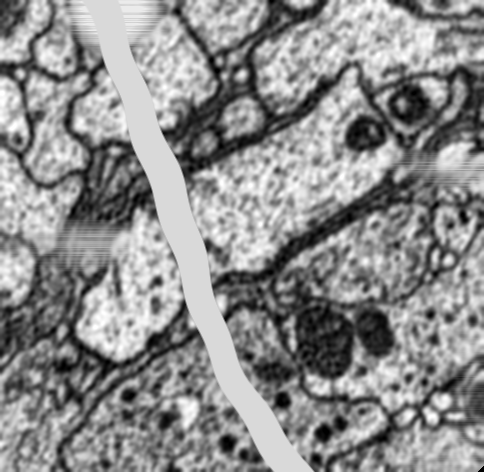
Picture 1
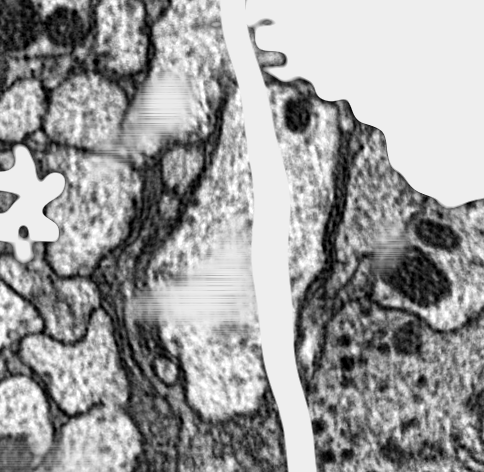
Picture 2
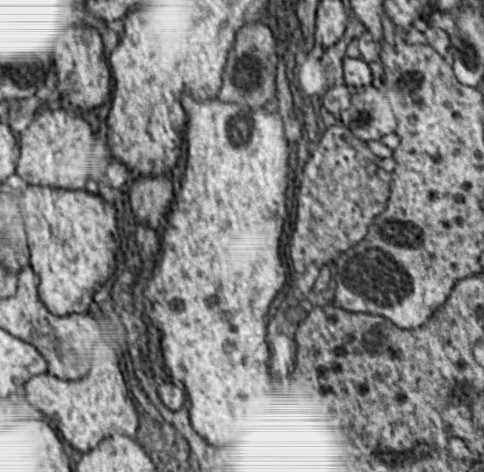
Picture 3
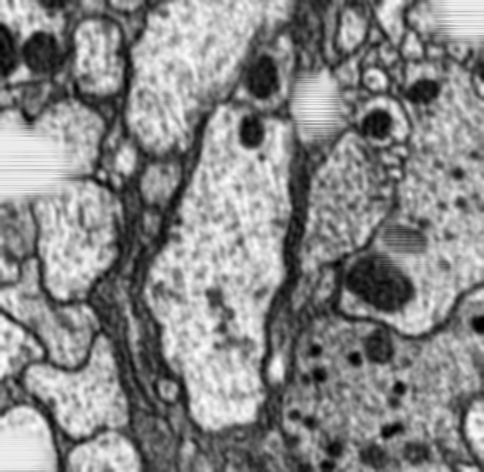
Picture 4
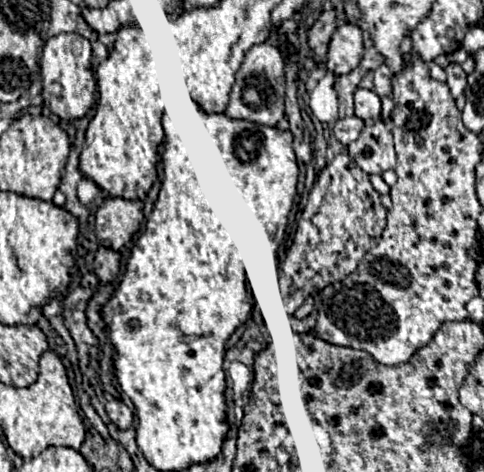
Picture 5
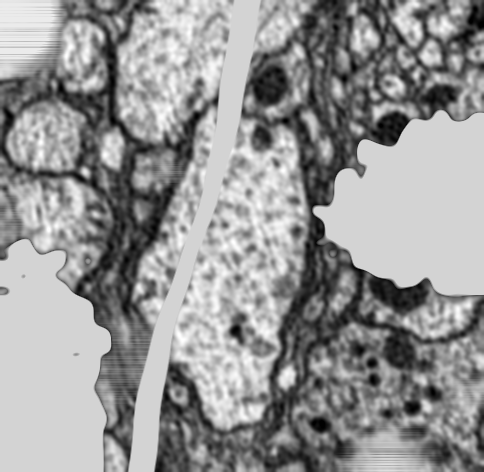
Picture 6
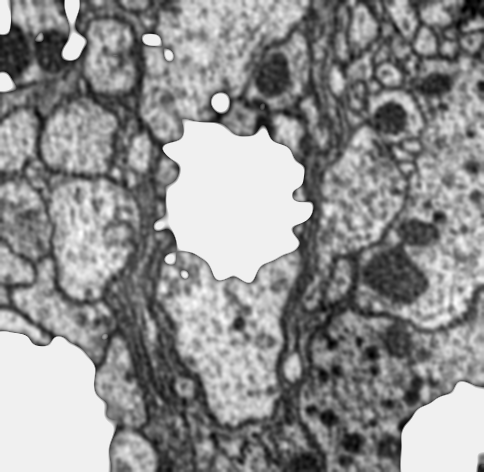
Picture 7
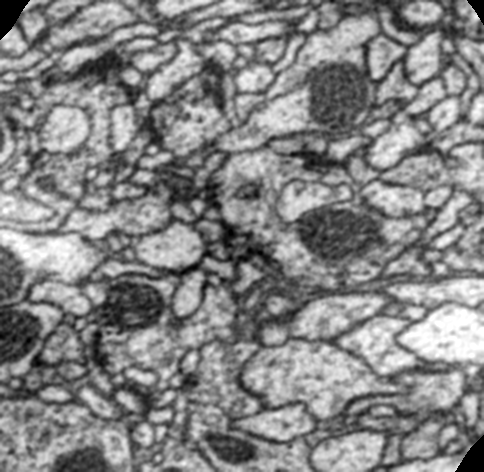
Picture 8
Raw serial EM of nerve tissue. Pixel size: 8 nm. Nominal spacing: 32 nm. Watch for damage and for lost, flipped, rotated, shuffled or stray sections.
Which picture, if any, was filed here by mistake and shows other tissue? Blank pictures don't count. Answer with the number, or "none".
8

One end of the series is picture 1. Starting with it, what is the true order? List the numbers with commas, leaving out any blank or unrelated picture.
1, 5, 3, 2, 4, 7, 6

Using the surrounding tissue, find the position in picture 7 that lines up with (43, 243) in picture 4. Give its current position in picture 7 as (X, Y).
(58, 242)

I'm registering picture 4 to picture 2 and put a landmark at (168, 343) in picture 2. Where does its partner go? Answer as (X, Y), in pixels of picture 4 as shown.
(171, 361)

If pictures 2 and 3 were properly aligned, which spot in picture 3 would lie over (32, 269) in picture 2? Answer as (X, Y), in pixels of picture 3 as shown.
(28, 313)

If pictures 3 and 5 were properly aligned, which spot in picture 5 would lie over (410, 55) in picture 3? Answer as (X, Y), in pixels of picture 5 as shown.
(425, 93)

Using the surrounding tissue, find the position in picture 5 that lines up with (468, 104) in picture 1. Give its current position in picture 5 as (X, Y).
(298, 45)

